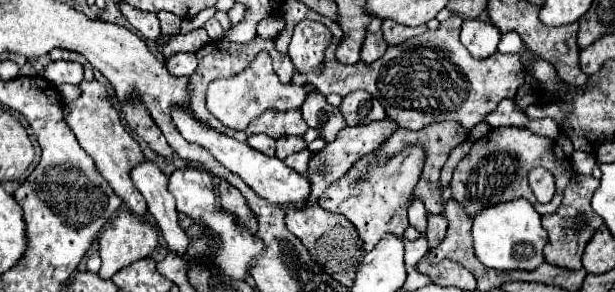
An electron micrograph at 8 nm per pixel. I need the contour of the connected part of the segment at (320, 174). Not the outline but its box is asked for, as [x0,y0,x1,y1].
[308,118,400,202]

